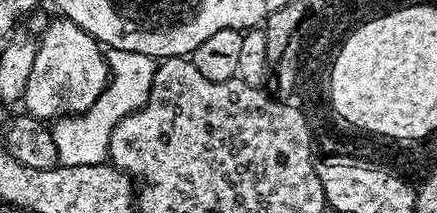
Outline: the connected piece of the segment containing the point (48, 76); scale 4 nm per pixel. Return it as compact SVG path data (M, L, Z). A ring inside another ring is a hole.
M56 18L45 28L45 34L40 35L37 57L27 80L24 111L30 116L37 117L42 122L52 121L52 116L73 116L84 114L95 103L105 89L109 87L109 62L102 45L91 34L87 34L75 22L64 18Z

